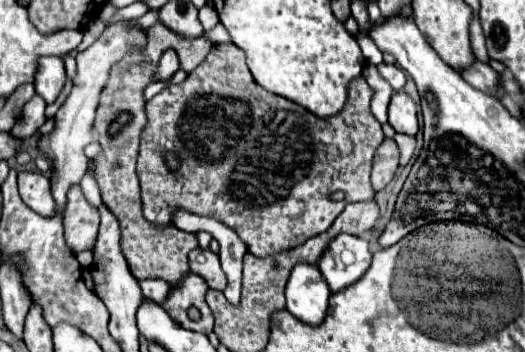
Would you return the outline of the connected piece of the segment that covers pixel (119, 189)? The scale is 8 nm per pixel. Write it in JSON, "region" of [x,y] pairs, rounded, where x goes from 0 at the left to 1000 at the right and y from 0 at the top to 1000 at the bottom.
{"region":[[[293,68],[278,85],[282,97],[282,142],[274,153],[244,153],[236,159],[213,199],[202,250],[190,267],[190,295],[183,313],[179,364],[187,375],[187,398],[198,432],[183,449],[183,511],[194,545],[194,574],[221,608],[232,636],[232,716],[244,739],[251,778],[263,795],[278,790],[309,790],[324,813],[331,813],[352,781],[333,770],[331,756],[360,756],[358,722],[377,702],[370,659],[350,659],[331,642],[305,648],[286,636],[270,608],[267,574],[267,528],[259,500],[259,455],[267,420],[267,381],[278,364],[278,284],[274,250],[293,227],[293,199],[316,136],[324,136],[324,114],[339,114],[316,74]]]}

